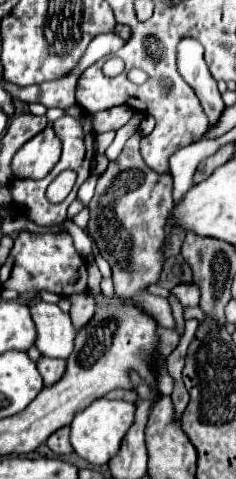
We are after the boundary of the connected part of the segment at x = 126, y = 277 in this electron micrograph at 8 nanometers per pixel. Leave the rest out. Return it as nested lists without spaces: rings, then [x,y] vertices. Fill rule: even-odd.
[[[137,129],[125,143],[121,155],[111,161],[107,171],[99,177],[95,195],[89,203],[89,235],[91,239],[95,239],[101,257],[107,259],[111,265],[115,295],[125,299],[157,283],[165,261],[163,225],[169,215],[169,209],[173,207],[173,177],[159,175],[147,167],[139,153],[139,141],[141,131]]]

